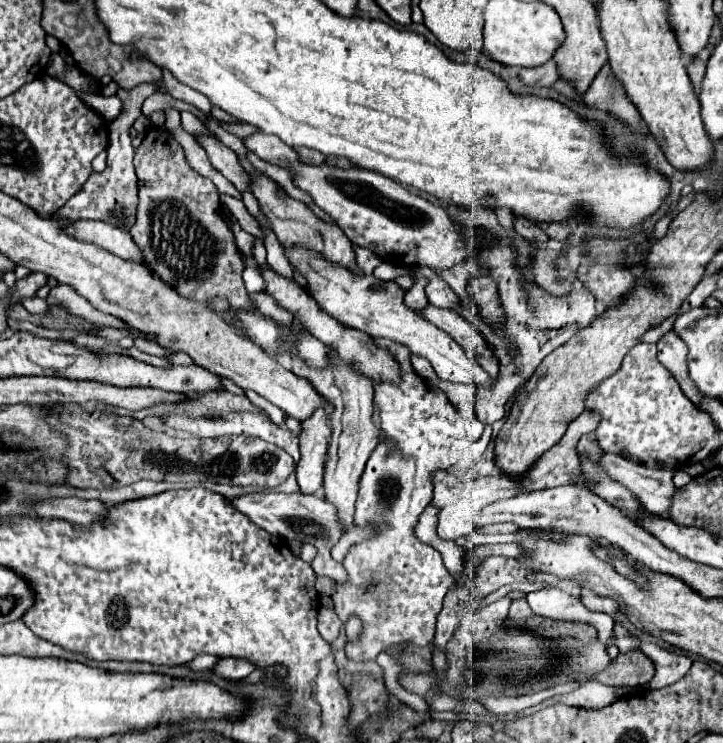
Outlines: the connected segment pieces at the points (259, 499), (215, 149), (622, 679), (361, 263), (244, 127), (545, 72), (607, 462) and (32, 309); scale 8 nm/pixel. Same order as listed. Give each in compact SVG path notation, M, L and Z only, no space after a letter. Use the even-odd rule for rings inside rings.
M260 492L260 494L246 494L240 498L230 500L236 510L240 510L242 514L246 514L254 524L258 524L260 528L264 528L268 534L278 534L282 532L284 540L288 538L288 532L298 532L298 538L302 538L302 542L316 546L318 556L314 558L314 572L318 576L330 576L330 570L324 568L324 562L328 558L328 550L332 550L332 544L336 544L340 540L340 536L346 532L342 530L342 526L338 526L338 512L334 510L334 506L330 506L330 502L324 500L324 496L316 496L316 494L276 494L276 492Z
M194 134L196 142L206 150L212 166L222 172L240 192L248 190L248 184L250 184L250 178L248 174L244 172L244 168L240 166L240 160L238 156L228 148L224 146L218 138L214 136L208 136L208 134Z
M630 650L626 654L618 654L612 664L596 676L596 680L610 686L640 686L650 682L654 674L654 662L642 650Z
M354 246L354 252L356 252L356 264L358 268L362 268L364 274L372 274L372 270L382 264L382 258L378 258L378 254L374 254L372 250Z
M219 121L219 122L222 128L224 128L227 132L234 134L240 138L245 138L246 136L249 136L250 134L254 134L260 131L256 127L249 125L249 124L226 123L223 121Z
M554 60L546 62L546 66L536 66L534 70L526 70L524 68L520 72L520 76L522 76L522 80L526 84L532 84L532 86L552 86L560 78Z
M604 452L596 464L612 480L628 488L648 512L662 518L670 518L668 506L674 494L674 484L672 484L674 470L650 470L646 466L638 466L622 456L608 452Z
M34 296L34 298L22 298L21 304L33 315L43 316L48 313L48 303L38 296Z

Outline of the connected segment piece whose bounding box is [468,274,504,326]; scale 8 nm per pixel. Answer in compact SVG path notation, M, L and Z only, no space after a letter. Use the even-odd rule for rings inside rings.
M474 274L474 278L470 280L470 286L468 286L468 292L472 294L474 302L482 310L482 316L490 324L498 326L504 320L502 308L498 304L498 290L496 290L494 280L490 280L486 274Z

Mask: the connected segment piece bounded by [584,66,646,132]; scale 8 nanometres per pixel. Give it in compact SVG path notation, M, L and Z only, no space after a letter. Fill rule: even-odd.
M604 66L604 70L590 84L588 92L584 94L584 102L588 106L614 112L622 120L626 120L628 124L632 124L636 130L646 132L646 126L642 122L636 106L626 98L624 88L612 78L612 72L610 72L608 66Z

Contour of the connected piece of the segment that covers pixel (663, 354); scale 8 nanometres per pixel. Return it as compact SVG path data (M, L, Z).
M674 330L666 332L656 344L658 344L657 358L662 362L662 366L666 366L670 370L670 374L682 386L684 394L698 404L698 400L702 398L702 394L694 386L694 382L688 378L688 368L686 368L688 348L686 348L686 344L682 342L679 336L676 336Z

